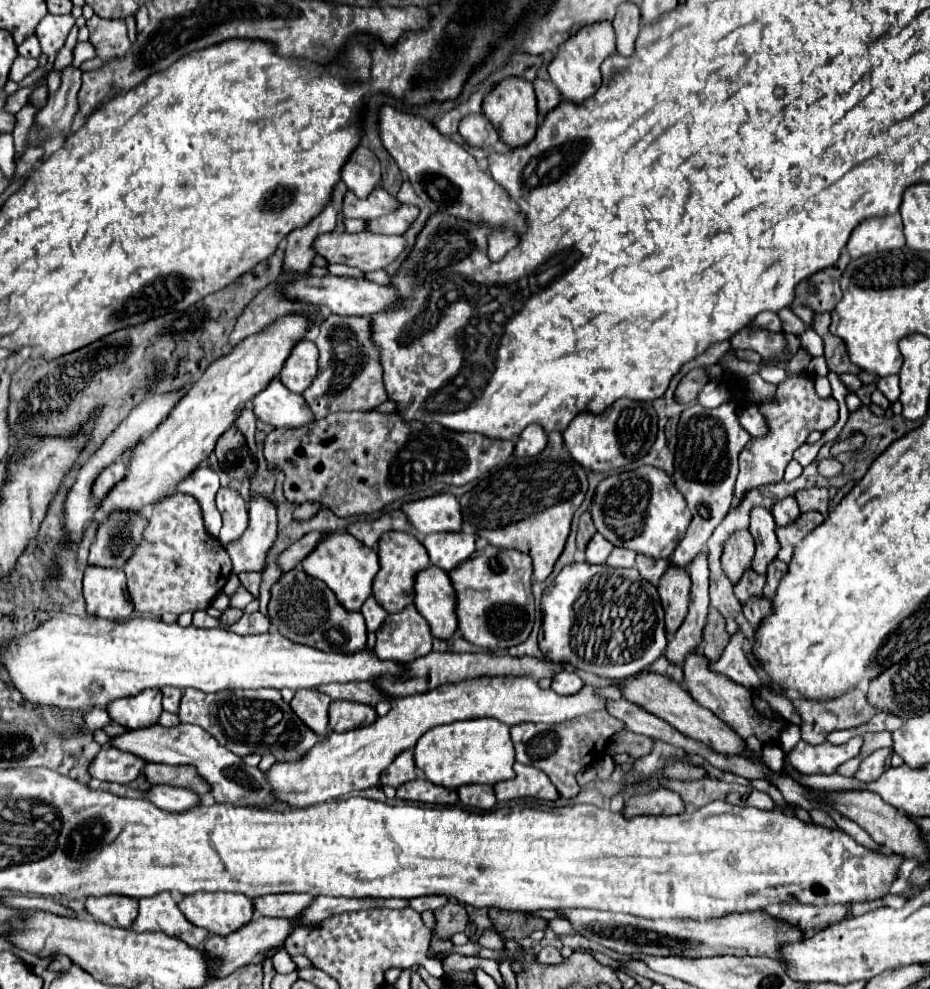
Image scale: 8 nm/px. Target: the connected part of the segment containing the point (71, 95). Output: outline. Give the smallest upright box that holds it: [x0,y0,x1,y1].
[36,65,82,137]

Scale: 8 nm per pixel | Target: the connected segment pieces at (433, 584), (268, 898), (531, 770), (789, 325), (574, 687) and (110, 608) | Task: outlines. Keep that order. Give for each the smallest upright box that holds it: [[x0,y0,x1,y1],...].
[[414,565,456,641],[254,893,312,917],[494,765,560,801],[778,307,808,335],[552,671,584,695],[84,565,134,621]]

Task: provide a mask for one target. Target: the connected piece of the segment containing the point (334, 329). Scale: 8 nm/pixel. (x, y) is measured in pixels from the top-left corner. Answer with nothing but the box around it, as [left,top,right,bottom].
[302,315,388,419]

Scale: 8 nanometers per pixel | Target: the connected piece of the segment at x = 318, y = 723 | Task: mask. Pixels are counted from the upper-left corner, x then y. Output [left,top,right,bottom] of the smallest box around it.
[290,689,330,737]

